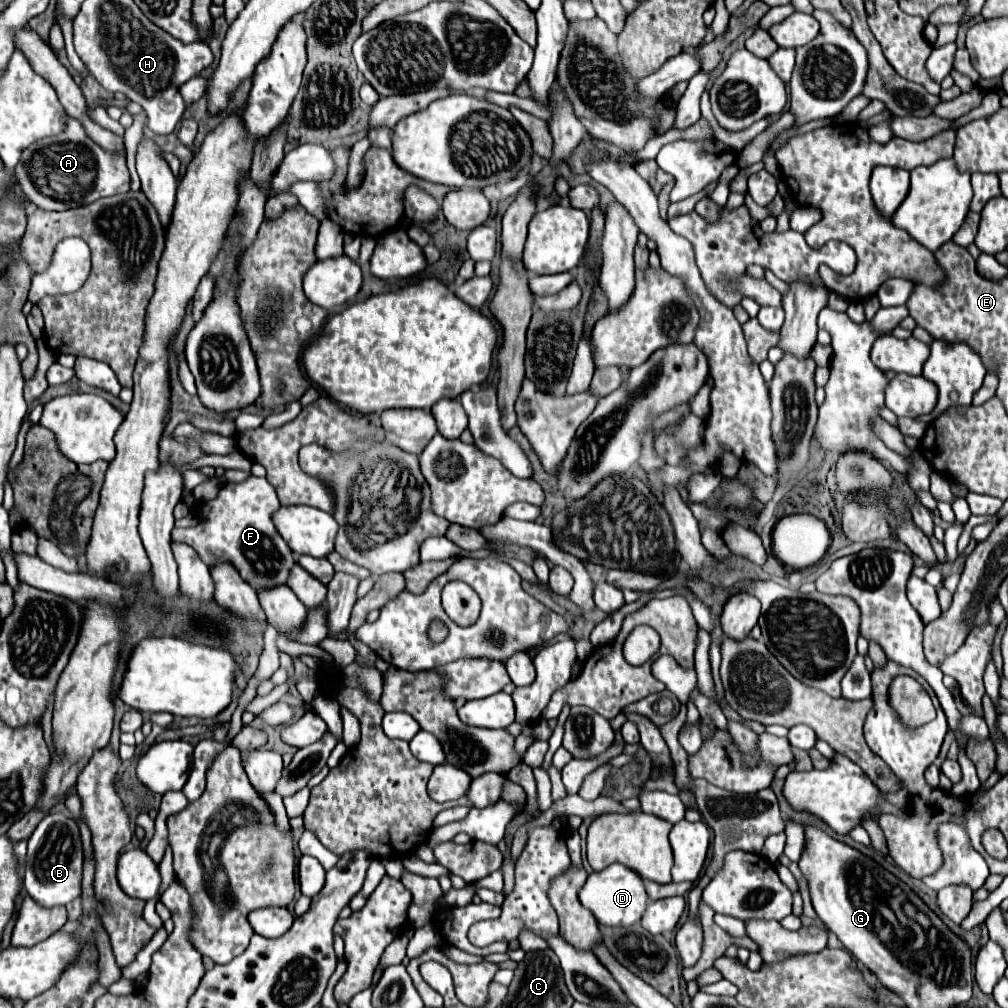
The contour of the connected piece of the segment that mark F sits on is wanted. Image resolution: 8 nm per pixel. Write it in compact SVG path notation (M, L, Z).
M250 476L246 478L244 482L238 482L238 484L232 484L228 482L216 500L210 500L210 502L204 502L196 508L198 512L198 526L194 528L174 528L172 532L172 538L178 540L178 542L186 542L190 544L200 556L202 560L208 564L208 566L214 566L218 562L232 562L240 576L254 588L274 588L278 584L286 584L288 580L288 572L292 568L292 564L296 562L294 560L294 554L292 550L288 548L288 544L282 540L282 536L278 534L278 530L274 528L272 524L272 514L280 508L280 502L276 498L276 492L274 488L268 484L266 478L256 478L256 476Z

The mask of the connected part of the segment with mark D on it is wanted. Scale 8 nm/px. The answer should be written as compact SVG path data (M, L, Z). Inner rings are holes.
M612 864L600 872L592 872L586 880L586 884L580 890L580 902L596 916L598 924L604 926L630 926L640 922L646 904L648 894L644 890L644 880L634 874L630 868L622 864Z

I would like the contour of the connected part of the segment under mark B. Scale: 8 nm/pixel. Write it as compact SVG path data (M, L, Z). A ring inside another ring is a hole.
M60 812L44 816L28 840L26 874L24 874L26 892L46 908L72 902L74 898L80 896L82 860L84 854L82 854L78 824Z

